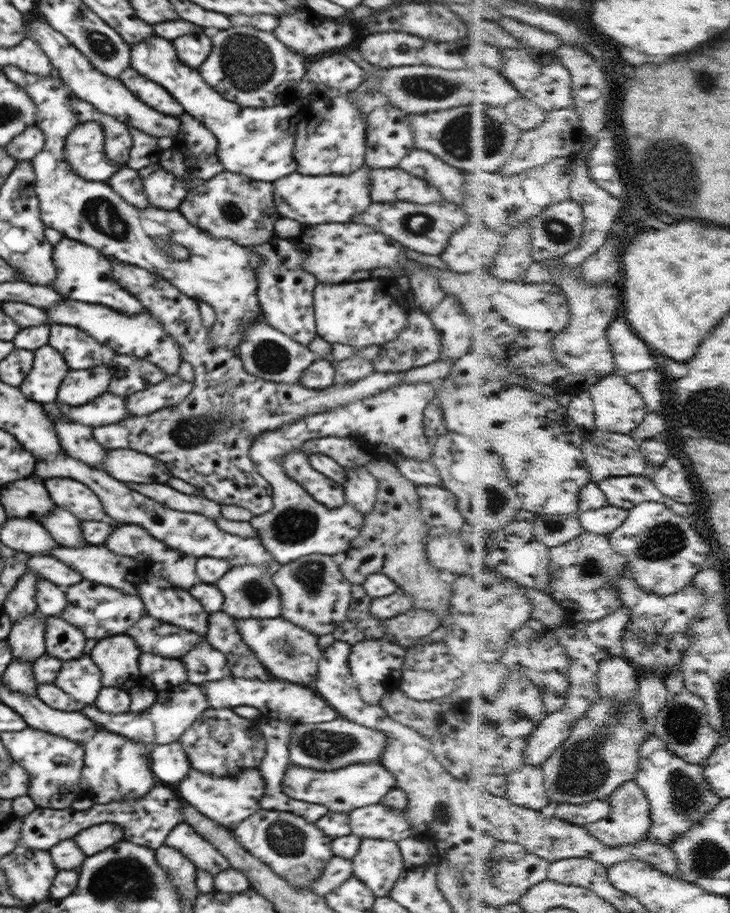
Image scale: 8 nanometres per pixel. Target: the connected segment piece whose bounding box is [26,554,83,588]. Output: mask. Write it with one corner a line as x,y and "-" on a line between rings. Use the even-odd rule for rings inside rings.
47,554
32,555
32,558
26,564
26,568
30,571
38,571
42,575
42,579
63,588
74,586
74,584
83,581
82,574

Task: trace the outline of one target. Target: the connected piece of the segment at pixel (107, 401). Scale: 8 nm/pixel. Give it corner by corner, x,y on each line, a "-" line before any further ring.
112,393
101,394
92,402
82,406
70,406
56,400
46,404
44,411
48,412
50,420
66,417
66,419
76,420
76,422
92,428
102,424
114,424
128,418
124,397

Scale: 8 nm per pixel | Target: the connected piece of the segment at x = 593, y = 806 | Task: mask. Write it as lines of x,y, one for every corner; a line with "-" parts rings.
592,800
592,802
558,804
555,816
569,820
572,824
587,827
589,824
608,818
612,814
611,801

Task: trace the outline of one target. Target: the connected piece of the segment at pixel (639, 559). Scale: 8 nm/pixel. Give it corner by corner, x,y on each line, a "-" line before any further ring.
646,501
631,510
624,526
611,534
612,546
630,559
638,584
652,593
670,596
684,591
706,566
710,544
675,508
665,502

